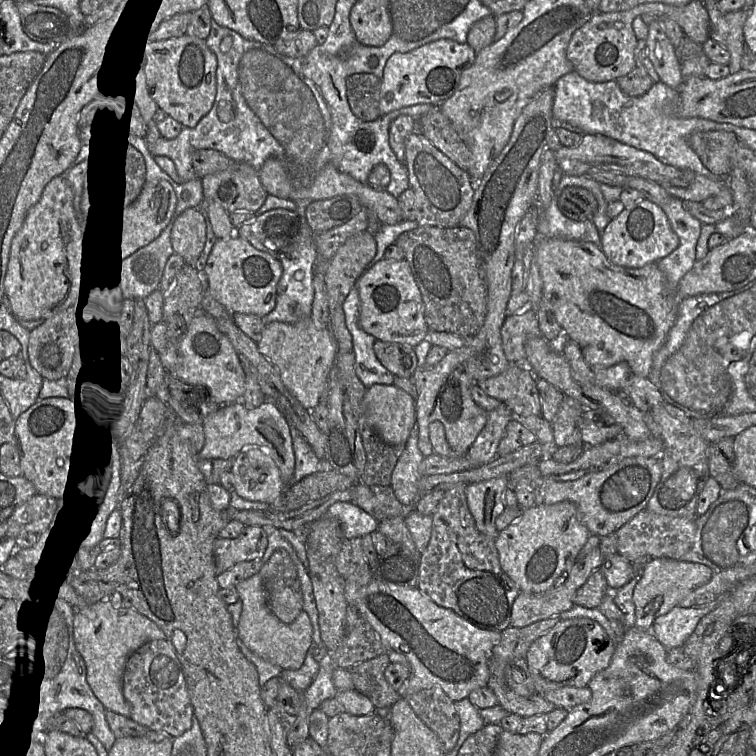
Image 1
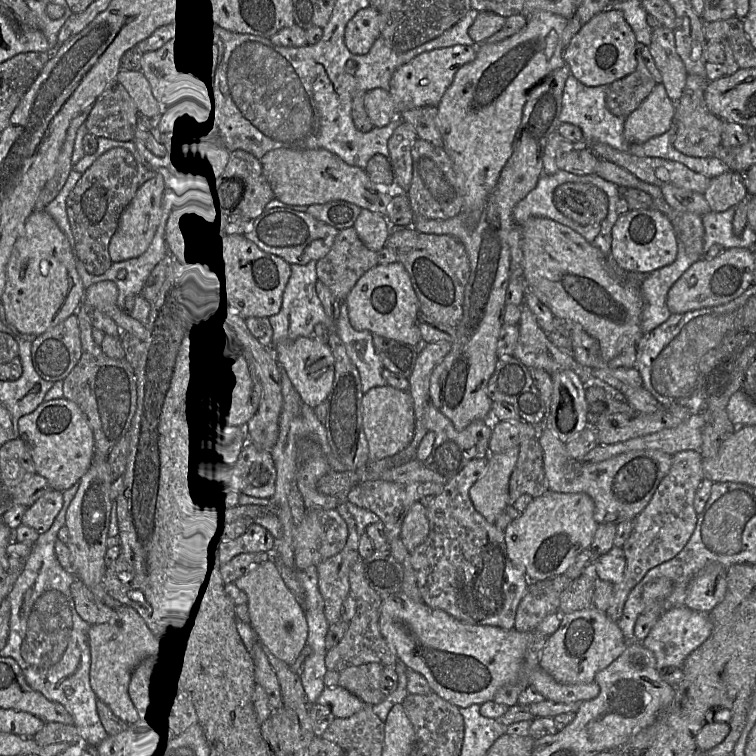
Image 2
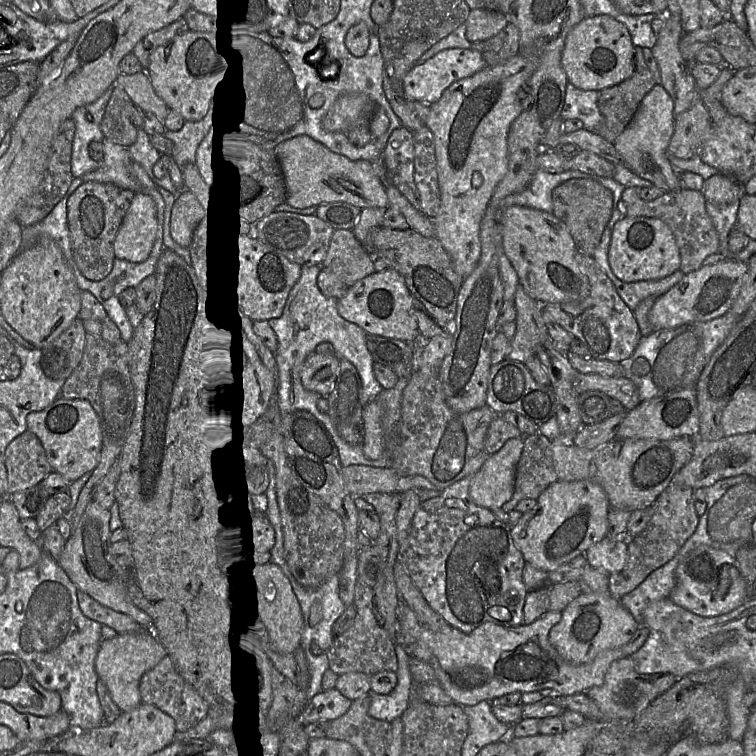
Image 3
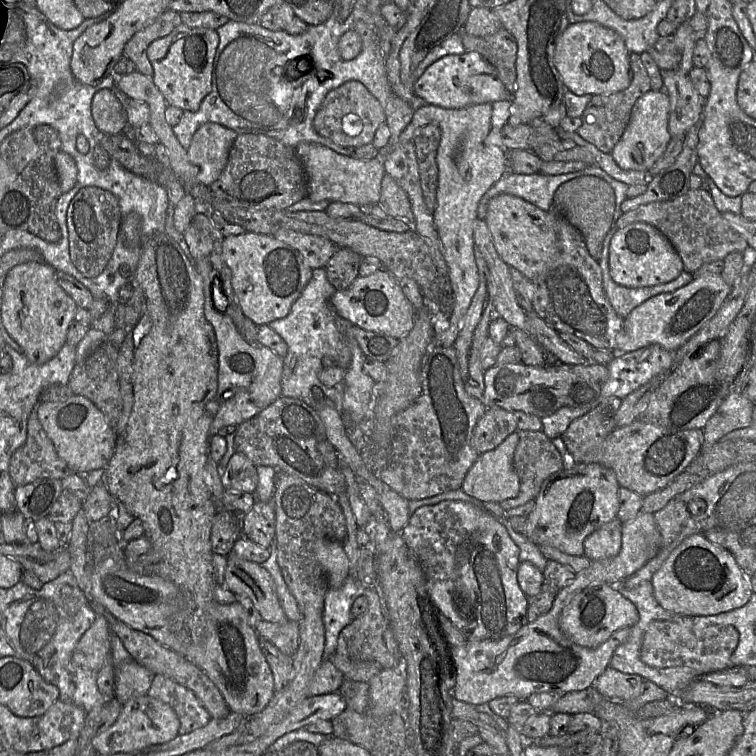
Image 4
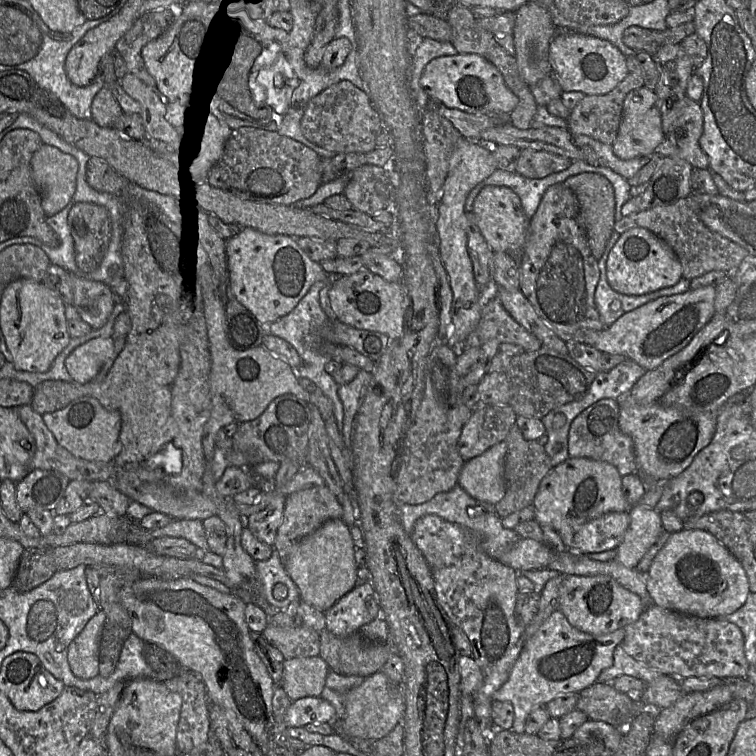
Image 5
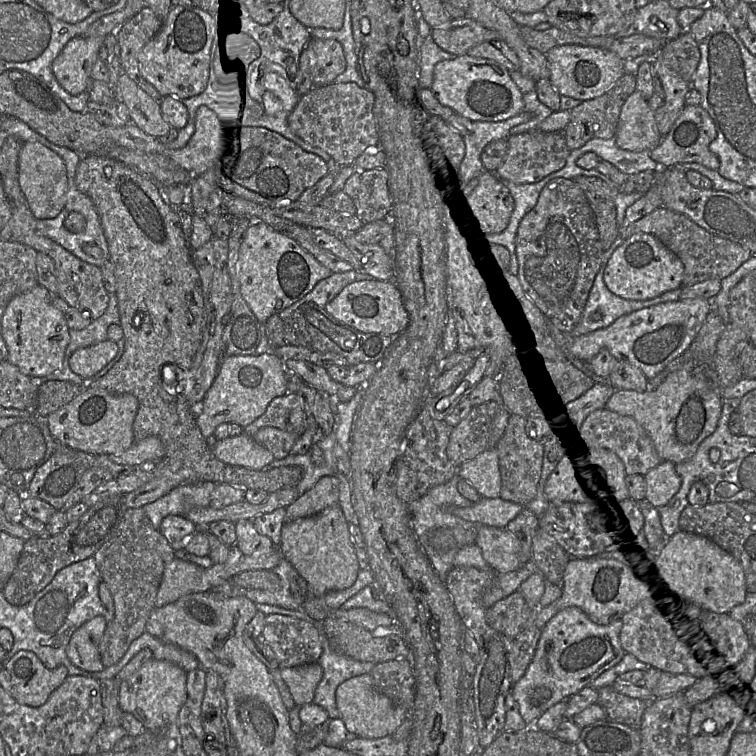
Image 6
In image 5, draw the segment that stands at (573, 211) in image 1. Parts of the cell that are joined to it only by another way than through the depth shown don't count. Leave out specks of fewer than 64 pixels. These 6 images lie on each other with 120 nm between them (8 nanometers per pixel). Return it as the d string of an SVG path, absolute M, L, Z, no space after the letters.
M580 173L567 178L563 185L573 191L578 205L577 221L584 230L588 245L595 259L600 259L606 244L614 231L616 200L613 185L605 176L597 173Z

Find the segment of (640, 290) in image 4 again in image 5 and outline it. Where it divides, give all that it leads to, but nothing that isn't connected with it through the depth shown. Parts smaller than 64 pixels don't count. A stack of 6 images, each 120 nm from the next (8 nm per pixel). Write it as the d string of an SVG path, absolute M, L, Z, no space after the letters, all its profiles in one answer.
M614 230L606 244L603 255L598 259L600 277L595 290L595 306L605 327L613 324L624 313L636 309L647 302L662 296L684 293L690 289L690 280L682 277L673 286L641 295L625 295L613 290L607 282L606 264L609 252L619 237L620 234Z

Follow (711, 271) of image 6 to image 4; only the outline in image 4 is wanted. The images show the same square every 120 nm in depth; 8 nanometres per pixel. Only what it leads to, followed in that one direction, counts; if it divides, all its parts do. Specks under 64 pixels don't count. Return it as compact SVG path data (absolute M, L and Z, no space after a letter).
M706 188L689 189L669 201L652 202L622 213L616 221L617 229L635 222L645 222L660 231L672 244L683 263L683 271L693 273L704 263L724 260L731 252L743 252L748 244L722 217Z

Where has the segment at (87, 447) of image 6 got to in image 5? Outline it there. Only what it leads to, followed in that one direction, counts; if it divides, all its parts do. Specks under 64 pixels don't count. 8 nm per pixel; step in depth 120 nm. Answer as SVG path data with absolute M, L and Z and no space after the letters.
M79 398L61 410L43 414L42 418L58 444L78 458L111 462L122 450L121 415L118 411L105 408L96 398Z

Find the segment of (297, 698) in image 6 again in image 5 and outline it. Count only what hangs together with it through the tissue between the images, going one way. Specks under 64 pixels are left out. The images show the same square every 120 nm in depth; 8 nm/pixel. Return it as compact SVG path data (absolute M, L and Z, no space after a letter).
M320 656L284 661L281 686L291 701L320 697L329 666Z

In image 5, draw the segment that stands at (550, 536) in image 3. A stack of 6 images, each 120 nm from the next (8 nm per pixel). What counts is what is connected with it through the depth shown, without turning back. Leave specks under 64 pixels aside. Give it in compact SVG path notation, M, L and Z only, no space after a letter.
M568 458L543 478L534 497L534 520L541 525L548 525L559 532L563 528L579 526L592 519L611 512L629 512L631 506L622 493L622 477L612 464L589 458Z

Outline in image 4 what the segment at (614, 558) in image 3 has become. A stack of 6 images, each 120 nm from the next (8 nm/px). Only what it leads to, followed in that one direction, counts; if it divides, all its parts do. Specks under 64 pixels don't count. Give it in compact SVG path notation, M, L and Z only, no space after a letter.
M615 518L603 524L585 538L583 555L591 561L611 558L620 552L621 546L622 522Z

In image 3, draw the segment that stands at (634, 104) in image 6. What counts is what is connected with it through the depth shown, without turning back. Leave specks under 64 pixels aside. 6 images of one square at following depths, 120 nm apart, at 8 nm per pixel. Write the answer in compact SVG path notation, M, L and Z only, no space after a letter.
M661 84L654 87L642 99L638 110L625 130L616 138L614 146L624 164L636 175L666 192L683 187L679 173L668 160L668 145L674 132L674 103Z

